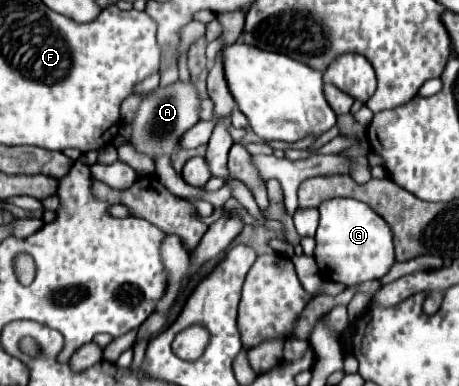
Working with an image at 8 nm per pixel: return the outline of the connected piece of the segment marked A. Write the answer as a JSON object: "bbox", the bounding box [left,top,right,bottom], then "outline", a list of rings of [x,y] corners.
{"bbox":[130,82,198,158],"outline":[[[176,82],[168,88],[158,88],[150,94],[146,94],[146,98],[140,104],[140,110],[136,114],[136,120],[132,122],[134,132],[132,132],[132,140],[130,144],[142,152],[148,154],[150,158],[160,156],[160,154],[168,154],[172,156],[180,146],[180,136],[192,128],[192,124],[198,122],[198,94],[192,86],[192,82]]]}

